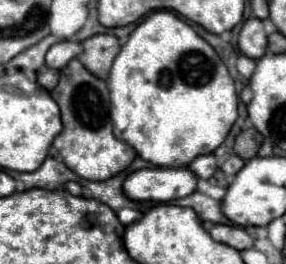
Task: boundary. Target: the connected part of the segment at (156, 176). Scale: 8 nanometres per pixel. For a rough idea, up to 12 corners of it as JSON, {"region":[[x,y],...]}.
{"region":[[139,169],[123,191],[167,203],[197,189],[191,169]]}

